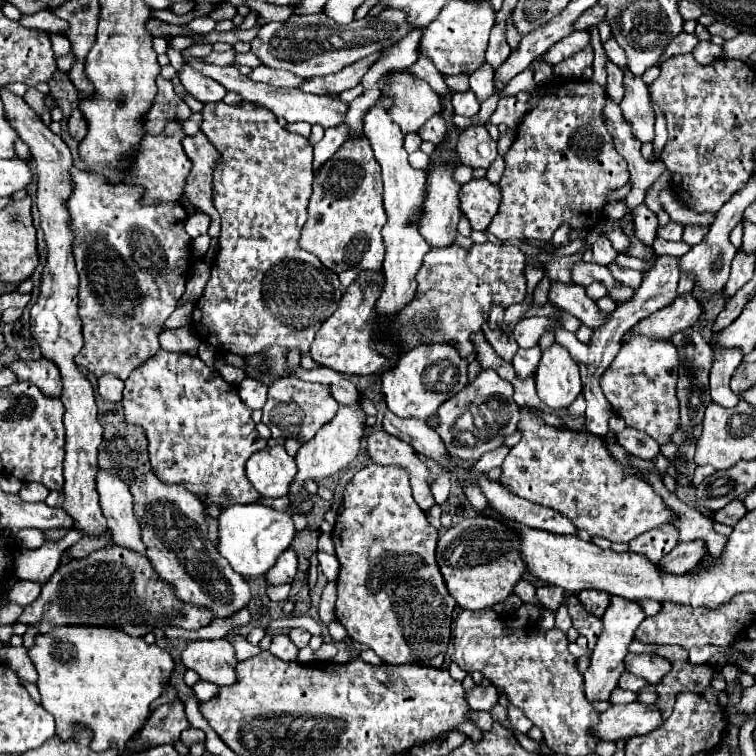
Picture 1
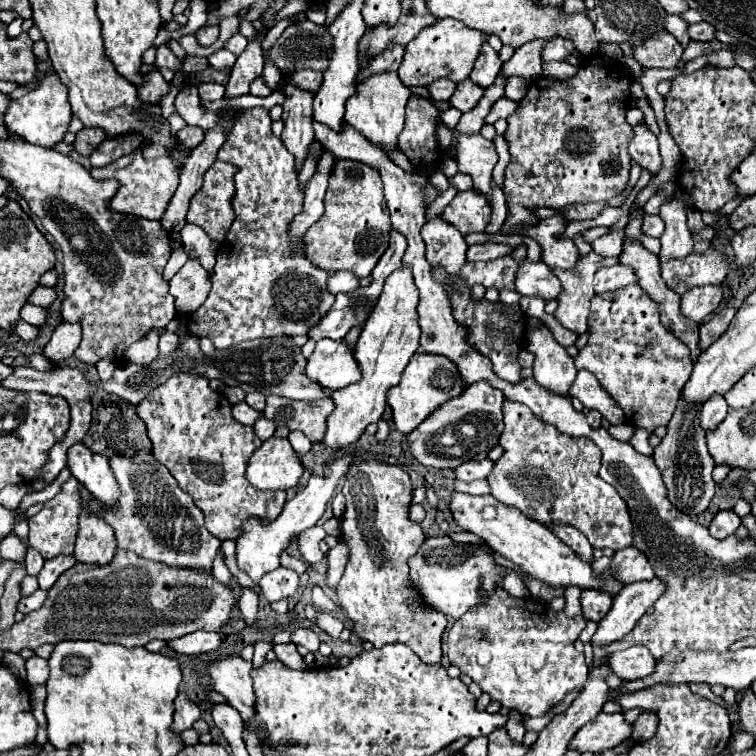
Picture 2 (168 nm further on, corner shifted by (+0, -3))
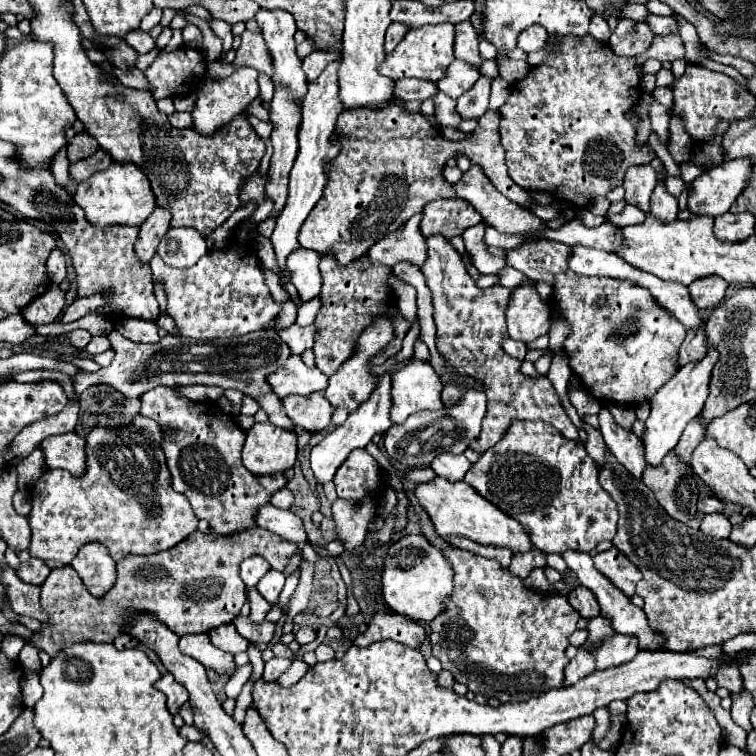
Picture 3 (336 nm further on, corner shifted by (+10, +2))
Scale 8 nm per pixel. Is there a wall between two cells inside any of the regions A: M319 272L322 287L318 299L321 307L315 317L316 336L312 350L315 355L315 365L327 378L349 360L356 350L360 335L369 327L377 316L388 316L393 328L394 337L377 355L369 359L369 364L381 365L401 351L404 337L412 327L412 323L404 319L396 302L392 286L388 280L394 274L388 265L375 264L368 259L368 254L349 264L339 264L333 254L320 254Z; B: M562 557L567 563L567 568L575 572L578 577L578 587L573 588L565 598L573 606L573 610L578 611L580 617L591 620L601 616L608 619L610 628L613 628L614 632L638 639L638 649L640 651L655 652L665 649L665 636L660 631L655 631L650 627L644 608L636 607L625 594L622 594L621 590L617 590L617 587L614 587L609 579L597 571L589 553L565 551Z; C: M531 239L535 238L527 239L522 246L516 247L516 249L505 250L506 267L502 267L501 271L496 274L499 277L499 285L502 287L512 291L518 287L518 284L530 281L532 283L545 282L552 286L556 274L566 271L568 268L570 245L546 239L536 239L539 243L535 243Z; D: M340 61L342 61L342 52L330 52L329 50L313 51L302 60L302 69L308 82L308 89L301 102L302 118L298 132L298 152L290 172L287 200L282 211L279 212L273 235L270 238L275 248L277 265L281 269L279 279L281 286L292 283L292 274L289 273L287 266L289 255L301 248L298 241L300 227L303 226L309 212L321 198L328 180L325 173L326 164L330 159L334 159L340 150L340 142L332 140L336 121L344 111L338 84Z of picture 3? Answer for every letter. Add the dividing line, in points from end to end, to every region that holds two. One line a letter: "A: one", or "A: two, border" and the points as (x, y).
A: one
B: two, border (578, 584), (580, 583), (594, 596), (598, 603), (600, 615)
C: two, border (506, 266), (516, 267), (531, 280)
D: two, border (339, 62), (331, 62), (308, 82)

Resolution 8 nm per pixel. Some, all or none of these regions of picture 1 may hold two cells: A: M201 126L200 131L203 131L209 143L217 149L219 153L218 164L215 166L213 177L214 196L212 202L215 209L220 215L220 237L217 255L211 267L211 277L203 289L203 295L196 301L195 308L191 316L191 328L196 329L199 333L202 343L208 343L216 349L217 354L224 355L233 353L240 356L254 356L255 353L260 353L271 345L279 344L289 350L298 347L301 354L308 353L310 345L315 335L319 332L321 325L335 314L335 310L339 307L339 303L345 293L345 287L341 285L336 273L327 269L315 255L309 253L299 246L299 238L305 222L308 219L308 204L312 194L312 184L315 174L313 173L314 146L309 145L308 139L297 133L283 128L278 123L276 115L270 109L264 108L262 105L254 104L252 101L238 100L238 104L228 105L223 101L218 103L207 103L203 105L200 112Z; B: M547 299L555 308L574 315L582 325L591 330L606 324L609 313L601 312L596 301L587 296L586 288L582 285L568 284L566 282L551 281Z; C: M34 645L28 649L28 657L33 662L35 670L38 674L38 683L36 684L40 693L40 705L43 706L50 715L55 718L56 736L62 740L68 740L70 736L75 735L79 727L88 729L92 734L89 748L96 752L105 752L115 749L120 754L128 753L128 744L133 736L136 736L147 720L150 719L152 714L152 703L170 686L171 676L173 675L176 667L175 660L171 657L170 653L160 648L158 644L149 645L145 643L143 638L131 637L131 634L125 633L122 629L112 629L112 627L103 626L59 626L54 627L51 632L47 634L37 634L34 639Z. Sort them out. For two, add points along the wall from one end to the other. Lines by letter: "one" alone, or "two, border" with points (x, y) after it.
A: one
B: one
C: one

